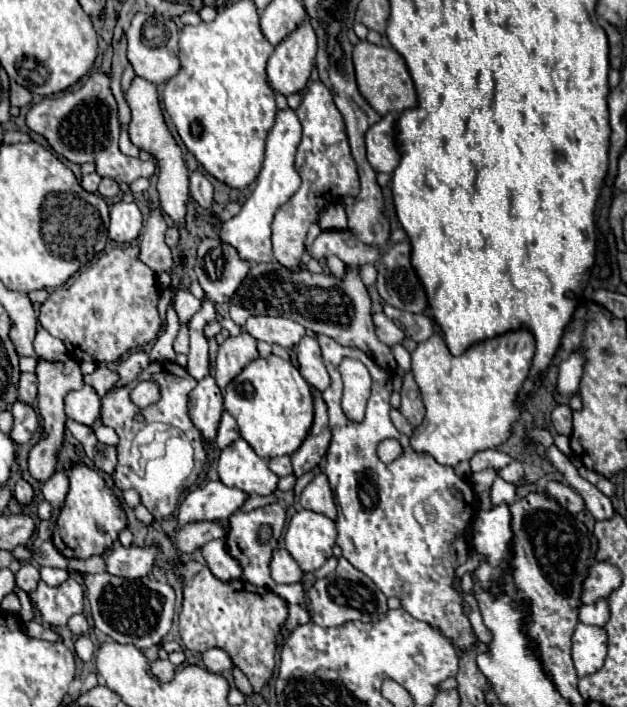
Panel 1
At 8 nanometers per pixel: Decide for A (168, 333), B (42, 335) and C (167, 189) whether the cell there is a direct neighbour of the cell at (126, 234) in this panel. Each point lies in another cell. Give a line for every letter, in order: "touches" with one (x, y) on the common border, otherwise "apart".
A: apart
B: apart
C: apart

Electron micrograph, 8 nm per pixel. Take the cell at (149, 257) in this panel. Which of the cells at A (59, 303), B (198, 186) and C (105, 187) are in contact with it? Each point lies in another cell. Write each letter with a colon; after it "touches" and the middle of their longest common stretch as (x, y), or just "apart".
A: touches (142, 261)
B: apart
C: apart

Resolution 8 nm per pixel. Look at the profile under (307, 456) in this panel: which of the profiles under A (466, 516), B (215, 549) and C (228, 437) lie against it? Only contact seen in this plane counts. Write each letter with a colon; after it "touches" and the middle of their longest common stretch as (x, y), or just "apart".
A: touches (328, 422)
B: apart
C: apart

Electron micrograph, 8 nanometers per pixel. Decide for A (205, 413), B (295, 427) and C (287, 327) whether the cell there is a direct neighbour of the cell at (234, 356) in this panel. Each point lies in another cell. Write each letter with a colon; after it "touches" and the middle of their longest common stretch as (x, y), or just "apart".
A: touches (217, 384)
B: touches (239, 372)
C: touches (251, 335)

